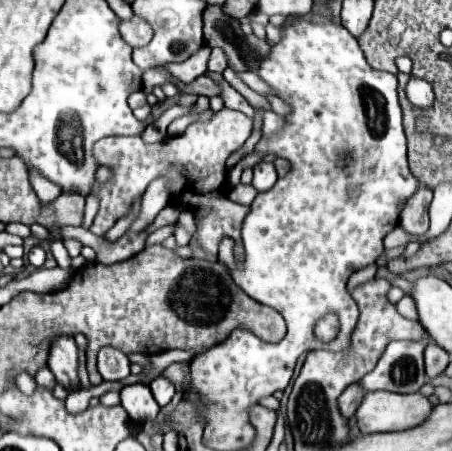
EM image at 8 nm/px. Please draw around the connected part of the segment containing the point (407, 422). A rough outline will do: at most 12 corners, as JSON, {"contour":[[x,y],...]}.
{"contour":[[366,393],[356,411],[362,433],[406,431],[424,423],[422,393]]}

